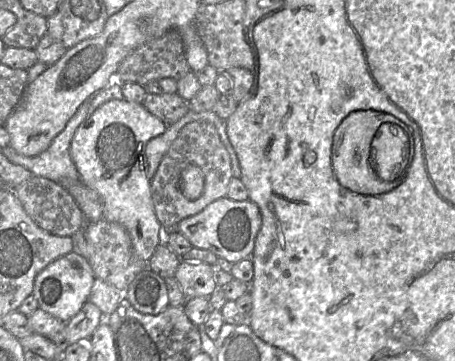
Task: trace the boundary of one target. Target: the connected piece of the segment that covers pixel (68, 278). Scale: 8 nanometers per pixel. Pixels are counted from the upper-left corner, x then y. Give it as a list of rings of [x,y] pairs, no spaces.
[[[71,251],[48,264],[35,278],[32,296],[38,302],[38,308],[65,322],[74,317],[88,301],[95,280],[89,261]]]

